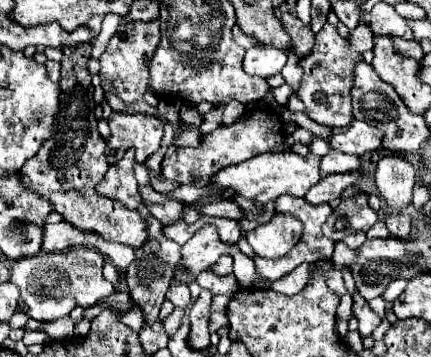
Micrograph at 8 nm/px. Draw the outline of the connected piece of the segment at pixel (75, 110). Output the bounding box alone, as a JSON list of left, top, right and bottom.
[20,43,148,249]

